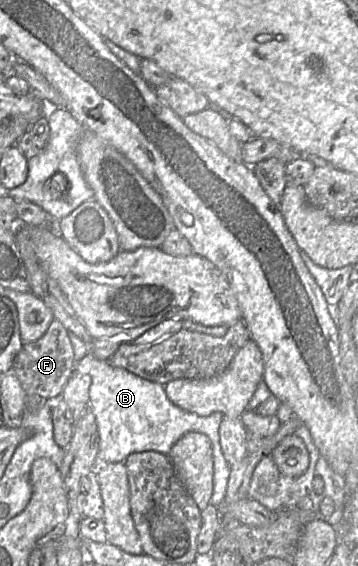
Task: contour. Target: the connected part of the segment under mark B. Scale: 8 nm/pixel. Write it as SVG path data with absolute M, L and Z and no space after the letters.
M88 353L79 362L75 363L75 371L88 374L91 377L89 407L95 416L98 427L98 459L109 463L124 462L130 454L143 451L157 451L168 455L173 445L184 434L192 431L203 433L211 440L214 460L213 494L210 504L221 509L231 473L231 467L224 457L220 443L219 427L224 417L223 413L213 412L209 416L199 416L185 411L169 400L164 385L143 379L123 368L114 367L108 360L99 360L92 353Z

